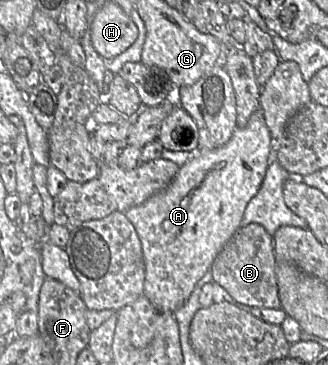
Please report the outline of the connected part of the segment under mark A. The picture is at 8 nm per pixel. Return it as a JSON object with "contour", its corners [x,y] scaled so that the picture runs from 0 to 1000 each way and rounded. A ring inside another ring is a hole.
{"contour":[[[790,296],[774,307],[753,342],[744,351],[720,351],[701,384],[683,397],[640,408],[631,414],[588,414],[595,425],[567,449],[549,458],[543,474],[534,479],[518,504],[497,521],[463,534],[436,556],[393,570],[381,589],[390,603],[405,614],[412,630],[424,647],[433,671],[436,707],[442,721],[442,767],[439,767],[439,800],[436,808],[454,819],[454,825],[497,855],[530,858],[546,847],[561,827],[573,819],[585,803],[598,775],[640,740],[649,718],[655,715],[665,696],[707,652],[707,647],[735,622],[735,608],[744,592],[744,581],[759,551],[790,523],[802,490],[811,477],[811,466],[823,441],[829,438],[835,419],[835,389],[829,384],[823,359],[811,342],[802,307]]]}

